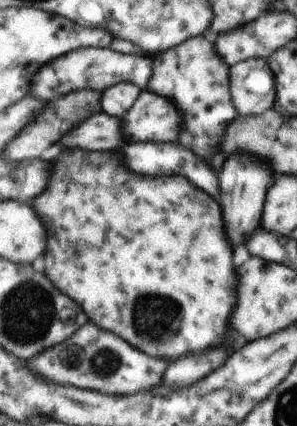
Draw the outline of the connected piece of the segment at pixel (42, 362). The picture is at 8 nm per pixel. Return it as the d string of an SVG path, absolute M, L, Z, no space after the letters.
M90 321L79 327L63 343L49 347L25 361L27 361L27 367L45 381L99 391L106 395L127 396L151 389L161 383L161 377L167 369L165 359L157 359L139 351L115 333L105 331Z

